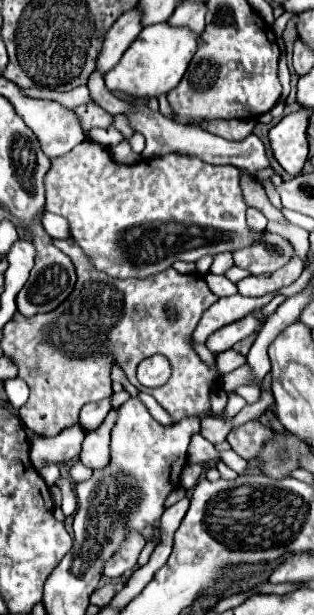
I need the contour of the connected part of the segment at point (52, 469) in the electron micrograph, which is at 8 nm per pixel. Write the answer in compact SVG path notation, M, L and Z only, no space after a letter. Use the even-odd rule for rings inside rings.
M56 464L48 465L40 470L40 475L49 487L55 484L55 481L60 477L60 471Z

